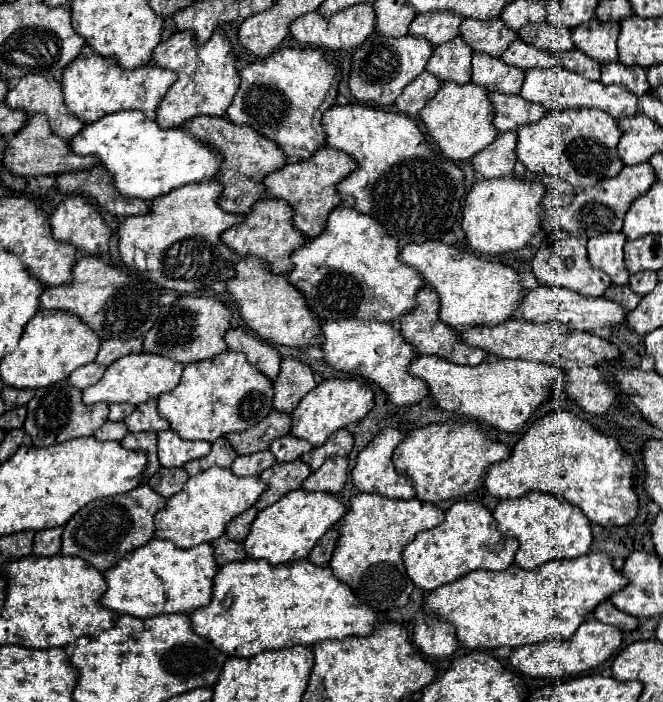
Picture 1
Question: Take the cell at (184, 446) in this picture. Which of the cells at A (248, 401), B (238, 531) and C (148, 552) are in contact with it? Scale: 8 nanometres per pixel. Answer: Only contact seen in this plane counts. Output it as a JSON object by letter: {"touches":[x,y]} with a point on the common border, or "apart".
{"A":{"touches":[189,439]},"B":"apart","C":"apart"}

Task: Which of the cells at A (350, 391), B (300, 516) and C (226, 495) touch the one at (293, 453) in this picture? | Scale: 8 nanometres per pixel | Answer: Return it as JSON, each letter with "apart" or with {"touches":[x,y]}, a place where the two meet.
{"A":{"touches":[301,439]},"B":"apart","C":"apart"}

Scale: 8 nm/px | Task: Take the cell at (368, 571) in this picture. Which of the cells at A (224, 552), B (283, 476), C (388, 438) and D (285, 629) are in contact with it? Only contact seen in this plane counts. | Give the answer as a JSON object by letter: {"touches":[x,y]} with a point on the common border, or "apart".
{"A":"apart","B":"apart","C":{"touches":[387,497]},"D":{"touches":[352,592]}}

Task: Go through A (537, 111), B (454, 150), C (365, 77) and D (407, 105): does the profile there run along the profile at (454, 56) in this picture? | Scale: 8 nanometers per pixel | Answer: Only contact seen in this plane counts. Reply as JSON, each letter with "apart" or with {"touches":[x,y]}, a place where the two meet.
{"A":"apart","B":{"touches":[455,82]},"C":{"touches":[428,59]},"D":{"touches":[433,75]}}

